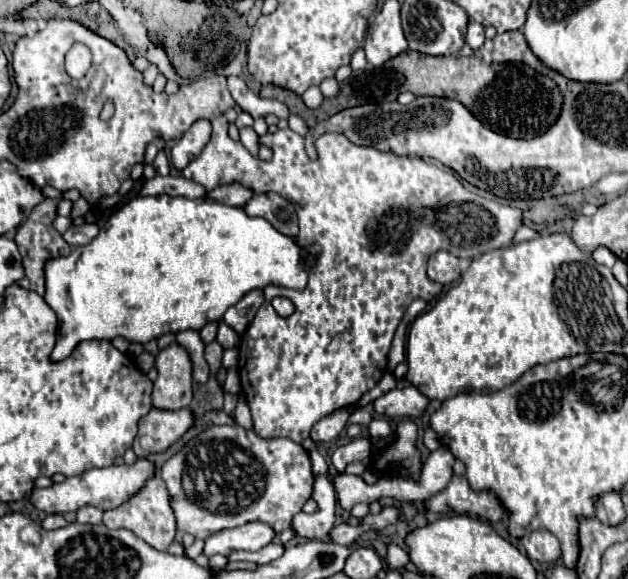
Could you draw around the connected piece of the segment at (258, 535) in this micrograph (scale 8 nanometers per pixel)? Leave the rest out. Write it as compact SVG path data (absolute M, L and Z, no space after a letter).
M261 521L245 523L235 529L225 529L219 533L213 533L209 539L205 539L205 555L229 555L231 551L259 551L265 545L273 541L277 533Z

